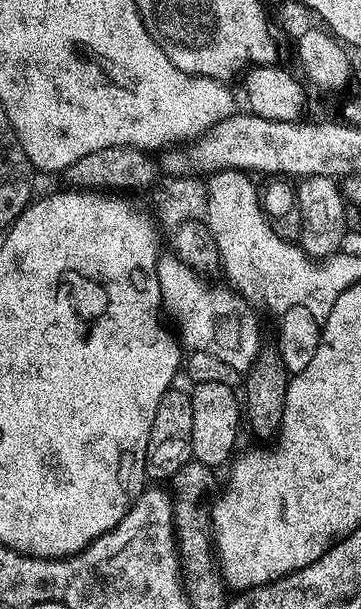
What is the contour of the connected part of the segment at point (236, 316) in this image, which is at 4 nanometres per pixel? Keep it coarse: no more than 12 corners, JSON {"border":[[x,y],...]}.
{"border":[[161,263],[163,307],[192,352],[250,373],[262,351],[252,306]]}

